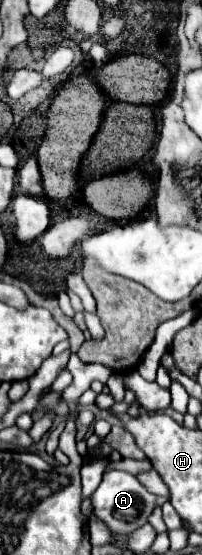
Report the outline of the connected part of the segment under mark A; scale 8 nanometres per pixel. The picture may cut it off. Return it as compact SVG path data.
M111 469L103 475L101 485L97 487L97 491L93 493L93 507L95 507L95 515L107 523L107 527L113 533L129 533L141 525L147 523L149 515L155 511L157 505L163 505L165 499L159 495L149 493L141 481L129 473L129 471L119 471L119 469Z

